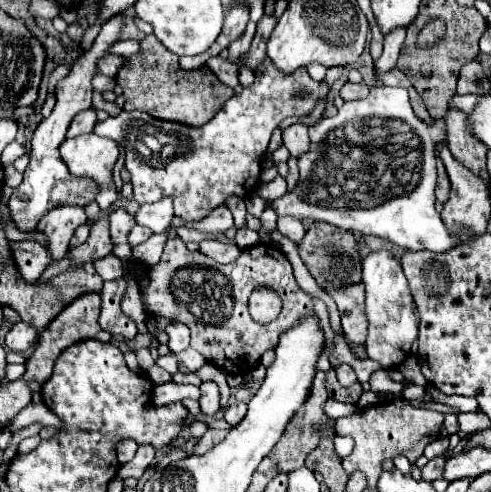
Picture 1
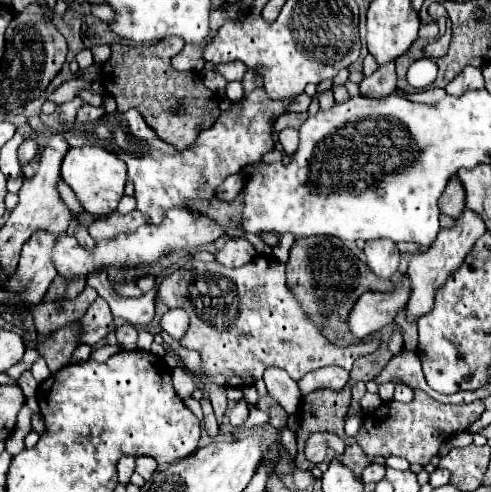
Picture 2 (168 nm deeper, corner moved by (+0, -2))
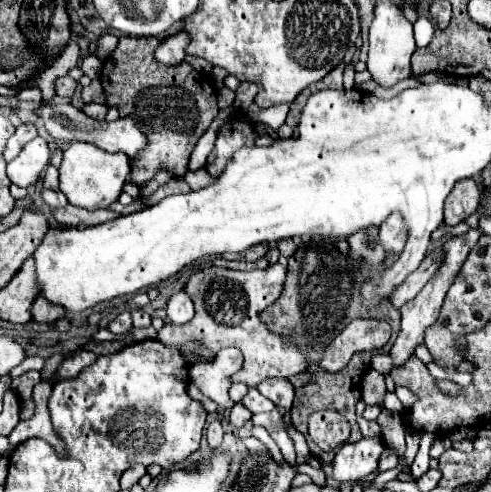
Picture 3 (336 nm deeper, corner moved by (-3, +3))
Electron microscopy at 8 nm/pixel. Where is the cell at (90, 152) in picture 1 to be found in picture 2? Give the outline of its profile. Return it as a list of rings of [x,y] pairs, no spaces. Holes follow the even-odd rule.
[[[84,145],[84,147],[70,147],[64,161],[62,161],[62,179],[72,187],[82,207],[98,217],[106,217],[116,211],[120,199],[124,197],[126,185],[126,163],[118,159],[114,153],[106,151],[98,145]]]

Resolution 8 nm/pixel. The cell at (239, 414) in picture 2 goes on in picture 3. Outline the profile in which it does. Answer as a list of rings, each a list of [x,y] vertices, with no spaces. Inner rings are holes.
[[[239,402],[233,406],[233,410],[229,412],[229,422],[235,426],[235,428],[241,428],[245,422],[251,420],[251,412],[245,410],[245,406],[241,406]]]

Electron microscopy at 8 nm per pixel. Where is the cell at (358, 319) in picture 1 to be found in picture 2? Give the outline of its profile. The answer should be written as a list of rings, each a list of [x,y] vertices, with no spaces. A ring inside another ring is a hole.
[[[408,277],[396,283],[392,293],[362,293],[348,315],[348,327],[354,337],[366,339],[368,335],[380,331],[384,325],[392,323],[396,313],[406,305],[410,295]]]

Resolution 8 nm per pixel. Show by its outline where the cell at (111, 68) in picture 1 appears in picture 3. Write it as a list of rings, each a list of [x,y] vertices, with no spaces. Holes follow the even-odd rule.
[[[33,86],[33,88],[21,88],[21,90],[17,90],[15,98],[21,100],[21,102],[25,102],[25,100],[29,100],[29,102],[41,102],[41,100],[43,100],[41,90],[35,88],[35,86]]]

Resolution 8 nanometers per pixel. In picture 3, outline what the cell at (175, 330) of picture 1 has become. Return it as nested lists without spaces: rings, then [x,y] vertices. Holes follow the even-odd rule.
[[[183,290],[173,294],[167,302],[167,316],[173,324],[187,324],[193,318],[193,302]]]

